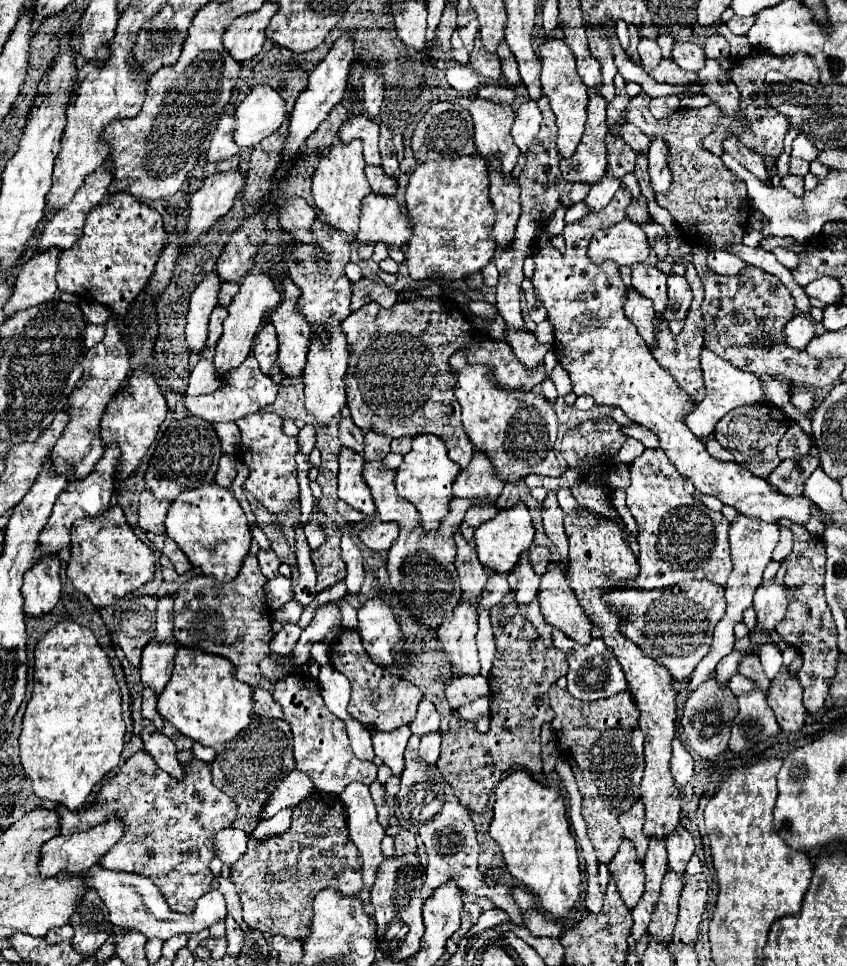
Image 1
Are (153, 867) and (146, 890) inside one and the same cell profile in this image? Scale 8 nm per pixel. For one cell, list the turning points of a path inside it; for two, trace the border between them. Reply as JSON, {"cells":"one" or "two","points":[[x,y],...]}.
{"cells":"two","points":[[99,864],[109,870],[125,871],[150,878],[159,887],[167,904],[169,904],[174,912],[193,912],[197,900],[203,894],[212,890]]}

